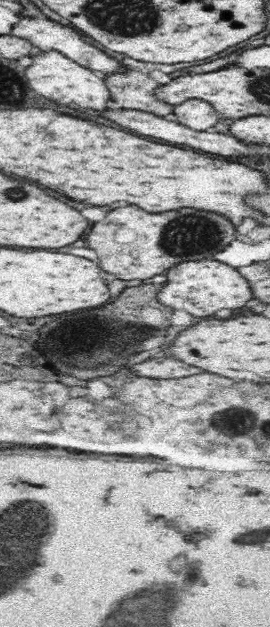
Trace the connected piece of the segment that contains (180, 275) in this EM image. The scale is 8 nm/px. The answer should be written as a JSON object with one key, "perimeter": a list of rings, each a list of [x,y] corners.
{"perimeter":[[[184,261],[168,269],[166,275],[168,281],[158,293],[160,303],[172,309],[188,311],[196,317],[208,317],[220,309],[240,309],[250,299],[254,299],[248,281],[236,269],[220,261]]]}

